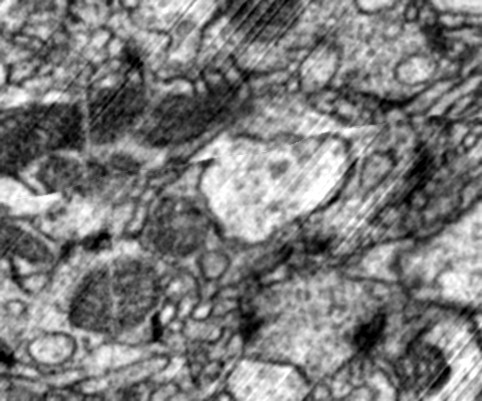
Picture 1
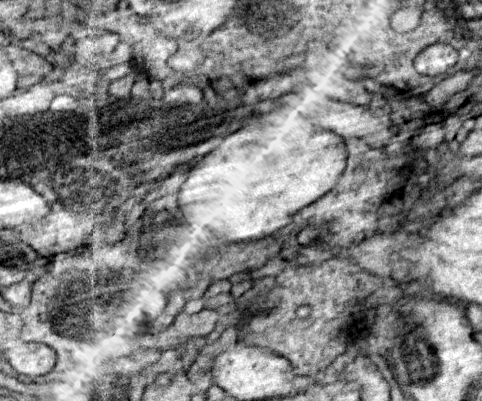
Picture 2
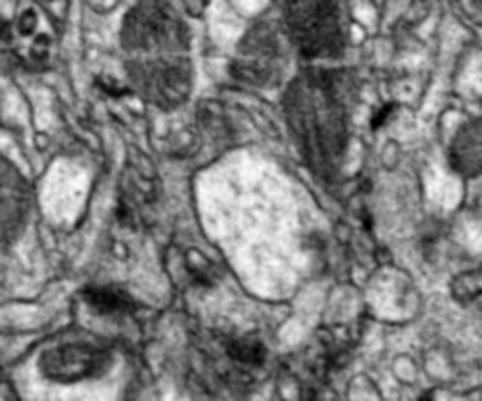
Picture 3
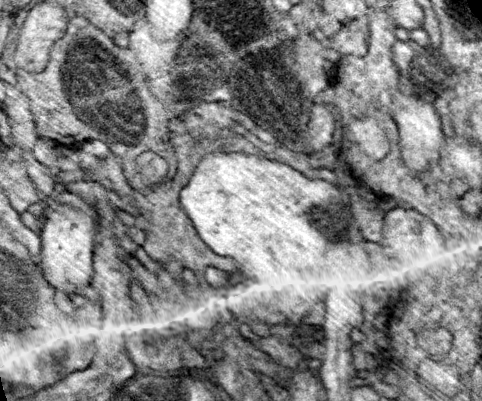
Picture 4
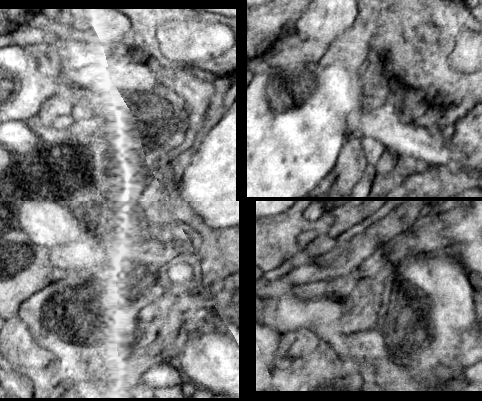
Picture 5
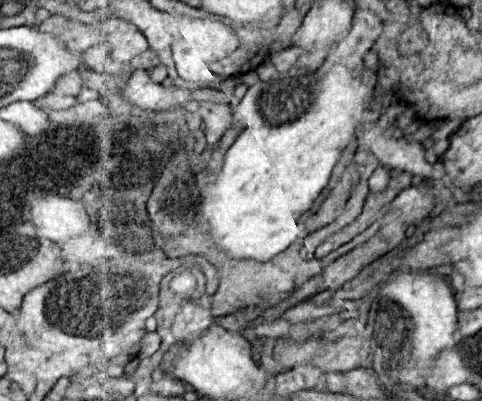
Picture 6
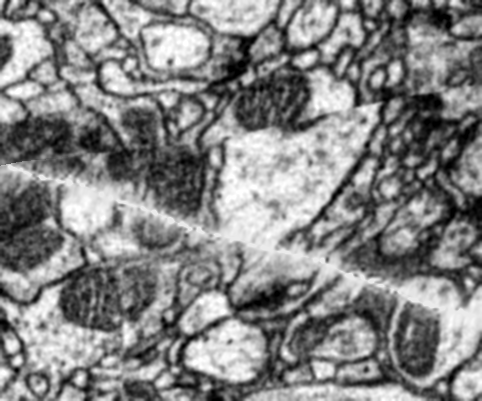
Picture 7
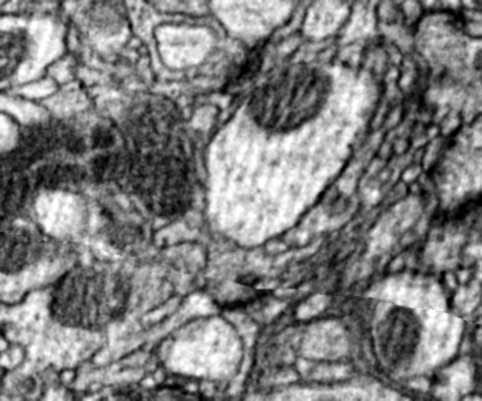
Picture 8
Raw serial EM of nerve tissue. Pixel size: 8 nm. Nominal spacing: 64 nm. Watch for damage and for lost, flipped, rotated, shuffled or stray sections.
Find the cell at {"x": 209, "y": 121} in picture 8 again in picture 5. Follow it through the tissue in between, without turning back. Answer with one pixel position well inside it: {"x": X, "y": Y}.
{"x": 199, "y": 93}

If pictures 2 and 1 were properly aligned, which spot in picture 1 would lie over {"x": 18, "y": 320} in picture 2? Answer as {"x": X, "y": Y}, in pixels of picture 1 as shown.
{"x": 37, "y": 310}

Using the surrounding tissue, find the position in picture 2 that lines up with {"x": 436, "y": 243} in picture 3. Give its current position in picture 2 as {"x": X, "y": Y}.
{"x": 267, "y": 11}

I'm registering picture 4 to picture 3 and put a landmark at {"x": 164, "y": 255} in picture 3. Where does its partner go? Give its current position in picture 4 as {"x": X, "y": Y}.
{"x": 182, "y": 282}

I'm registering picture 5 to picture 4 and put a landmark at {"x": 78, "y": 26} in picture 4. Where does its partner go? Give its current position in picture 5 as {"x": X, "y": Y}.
{"x": 28, "y": 312}

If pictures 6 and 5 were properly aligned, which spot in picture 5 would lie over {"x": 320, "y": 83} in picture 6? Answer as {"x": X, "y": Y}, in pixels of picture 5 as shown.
{"x": 326, "y": 69}

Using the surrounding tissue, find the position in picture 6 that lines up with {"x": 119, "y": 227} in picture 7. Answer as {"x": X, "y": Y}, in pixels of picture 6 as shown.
{"x": 101, "y": 236}

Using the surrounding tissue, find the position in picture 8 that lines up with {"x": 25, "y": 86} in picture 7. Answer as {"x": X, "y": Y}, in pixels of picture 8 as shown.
{"x": 38, "y": 85}

